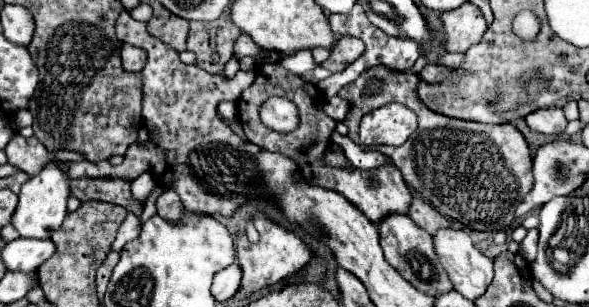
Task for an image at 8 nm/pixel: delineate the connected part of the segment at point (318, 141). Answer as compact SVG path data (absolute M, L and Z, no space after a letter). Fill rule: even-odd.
M262 64L258 68L254 84L240 94L238 118L244 128L246 138L252 144L256 144L264 150L270 150L270 152L280 152L280 154L296 160L300 174L306 182L340 192L372 224L378 224L382 216L386 218L386 214L408 214L408 208L412 204L412 194L410 194L402 174L394 166L382 166L382 168L374 168L374 170L342 170L342 168L330 168L322 162L324 152L330 146L330 134L336 128L336 122L330 116L326 116L326 112L322 108L324 108L324 96L318 92L318 88L314 84L304 82L296 74L284 70L280 64ZM272 96L284 96L298 106L298 114L300 114L298 134L280 134L262 124L260 106Z

